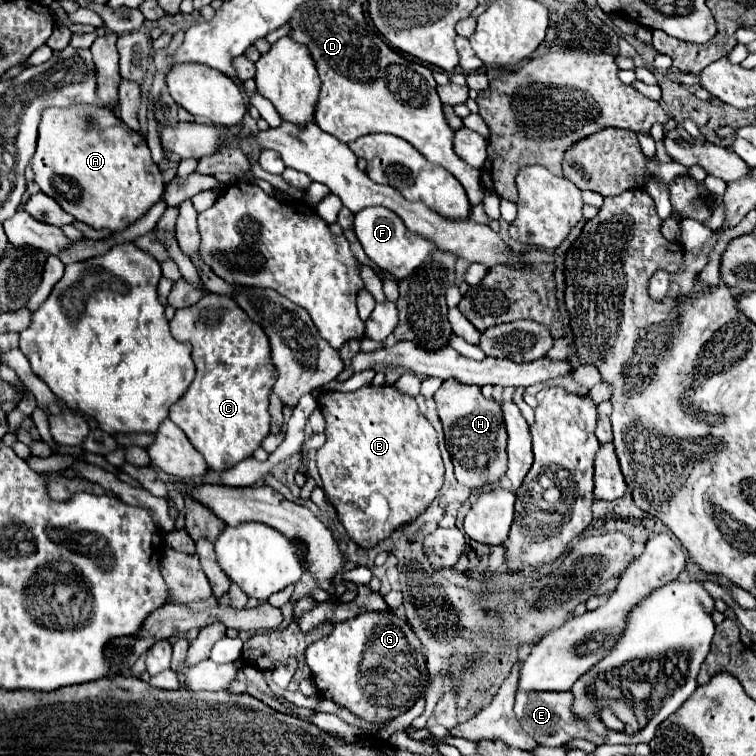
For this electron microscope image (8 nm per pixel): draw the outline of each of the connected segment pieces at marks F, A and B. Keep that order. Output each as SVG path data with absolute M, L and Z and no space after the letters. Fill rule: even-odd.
M370 206L366 210L360 210L354 216L354 232L356 232L364 252L368 254L368 258L380 270L390 272L398 278L408 278L436 250L436 246L430 240L406 230L404 222L392 210L386 210L384 206Z
M98 106L44 110L36 154L30 164L40 190L54 198L62 210L94 230L124 232L164 194L162 174L150 158L144 136L130 130L114 112ZM90 118L96 118L96 124L88 130Z
M364 386L356 392L328 390L318 396L318 406L326 418L326 444L316 454L322 490L334 506L350 540L364 550L374 548L398 526L418 518L436 498L444 480L444 464L440 458L436 430L418 410L416 400L394 386Z

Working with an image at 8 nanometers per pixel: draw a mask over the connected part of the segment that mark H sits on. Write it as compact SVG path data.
M454 378L442 382L434 400L444 424L446 448L452 456L456 480L468 488L480 488L500 480L506 472L506 428L500 404L492 398L484 398L478 386L466 386Z

